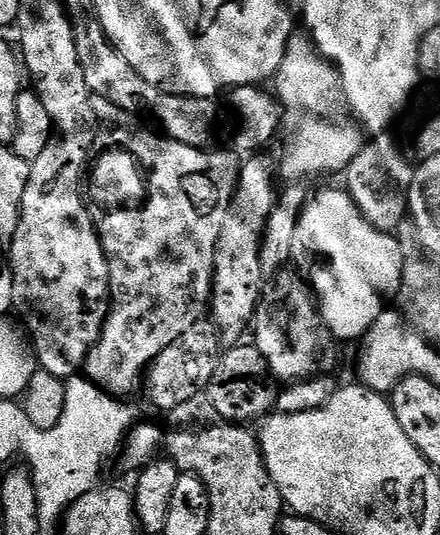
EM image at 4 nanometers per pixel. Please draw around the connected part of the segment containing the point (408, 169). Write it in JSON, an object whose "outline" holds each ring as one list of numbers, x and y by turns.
{"outline":[[391,134,377,135,365,143,364,148,350,161,346,168,348,195,358,205,362,217,380,231,395,232,408,215,408,190,414,174,413,164,408,164,400,147,391,139]]}

